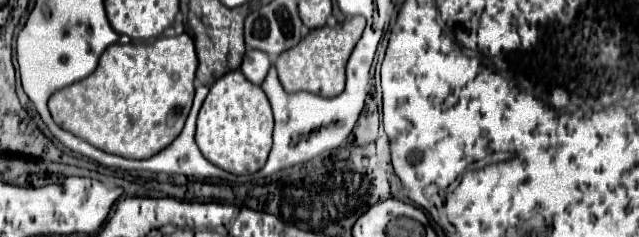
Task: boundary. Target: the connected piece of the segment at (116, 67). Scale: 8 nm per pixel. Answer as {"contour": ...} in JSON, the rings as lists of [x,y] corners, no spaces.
{"contour":[[[181,34],[181,36],[173,36],[173,38],[157,38],[153,40],[151,44],[111,44],[101,60],[99,60],[99,66],[97,70],[81,80],[81,82],[75,82],[59,92],[55,92],[49,100],[49,110],[51,110],[51,116],[55,120],[55,124],[59,124],[63,130],[69,130],[71,134],[83,138],[85,142],[91,142],[95,148],[101,148],[103,152],[109,152],[109,154],[119,154],[123,158],[137,158],[137,160],[145,160],[145,158],[151,158],[155,156],[157,152],[161,152],[163,148],[167,148],[177,136],[179,132],[183,130],[183,124],[187,120],[187,114],[191,110],[191,104],[193,104],[193,80],[195,80],[195,70],[197,70],[197,56],[195,56],[195,44],[193,44],[193,38],[189,34]]]}

